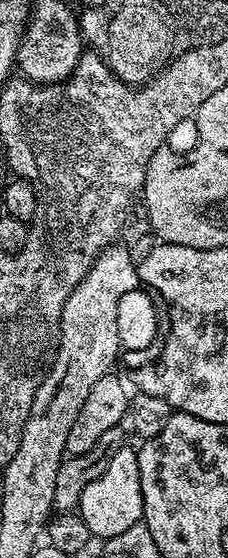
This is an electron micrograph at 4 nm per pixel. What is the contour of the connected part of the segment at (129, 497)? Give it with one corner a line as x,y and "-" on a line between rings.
123,446
107,462
103,474
95,478
83,489
76,511
87,522
90,537
97,536
105,542
112,542
123,530
131,530
131,526
142,523
145,511
143,510
143,486
139,478
139,458
137,448

